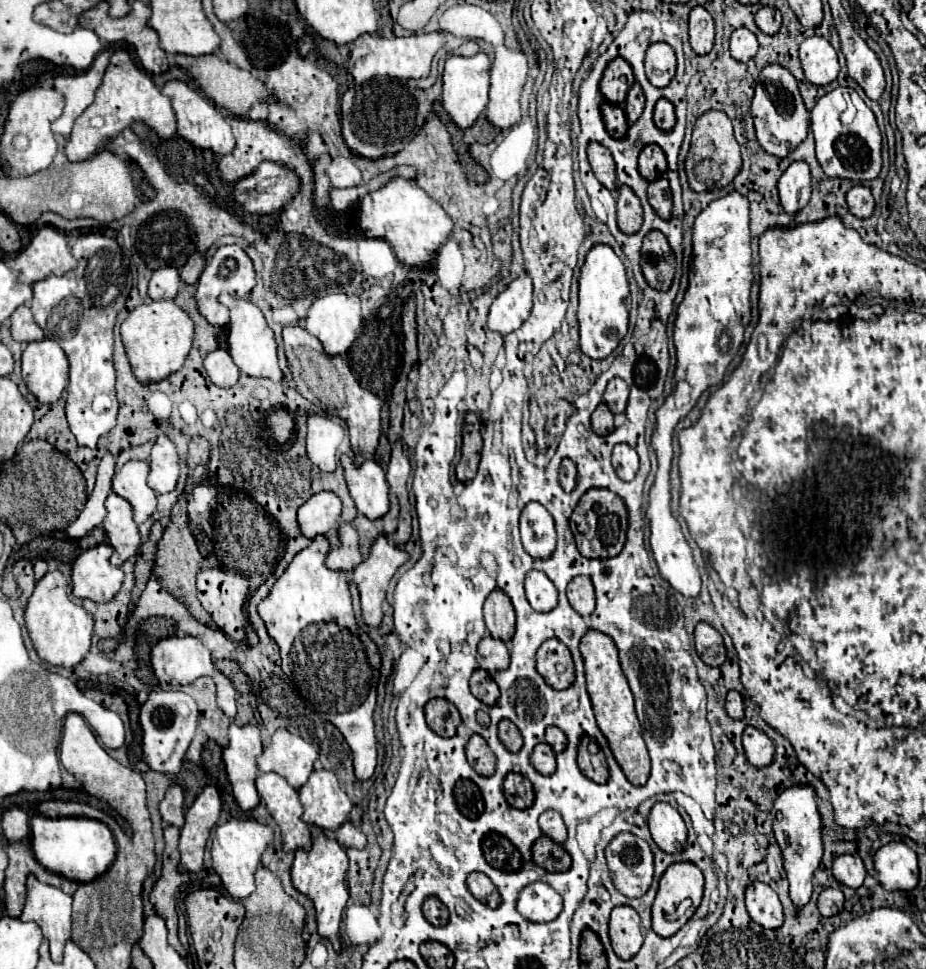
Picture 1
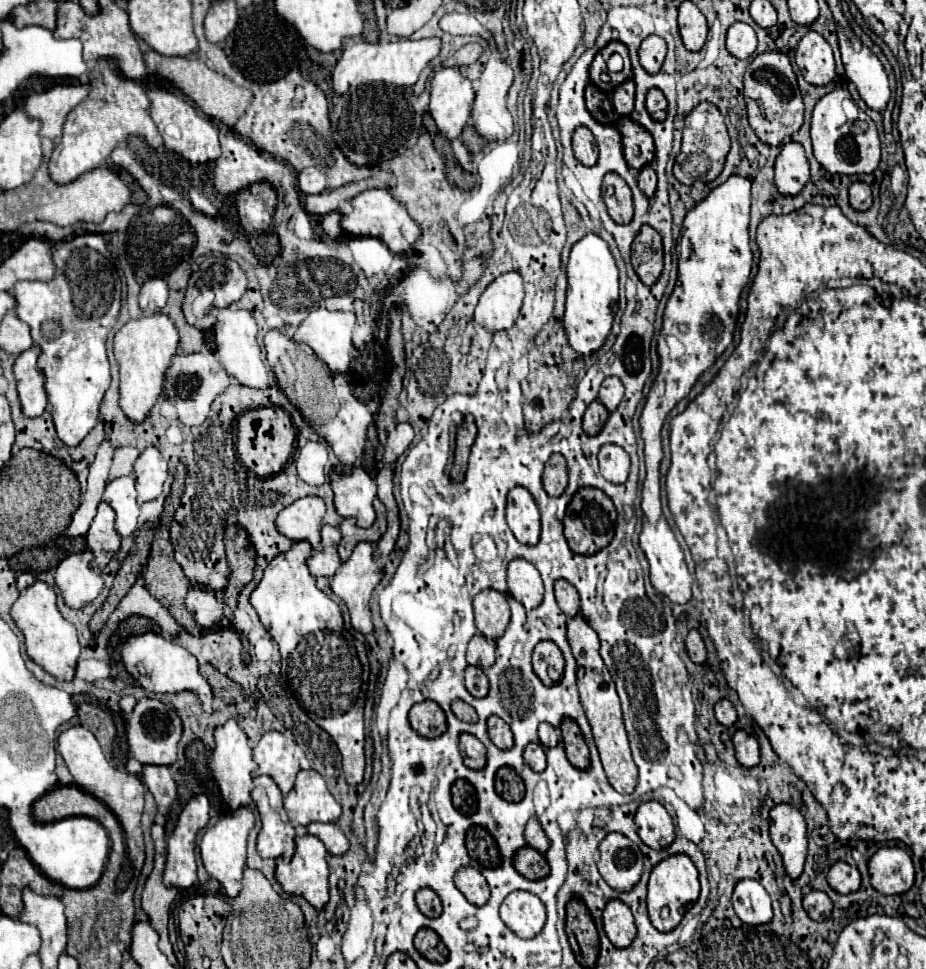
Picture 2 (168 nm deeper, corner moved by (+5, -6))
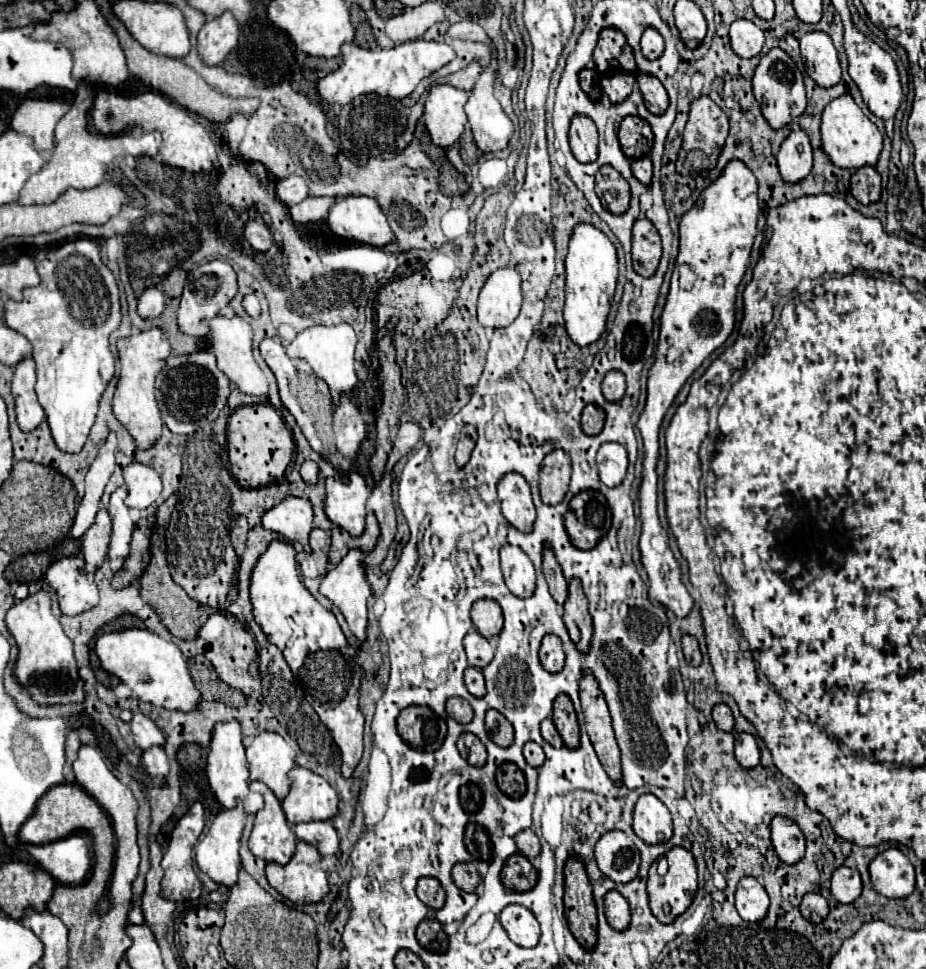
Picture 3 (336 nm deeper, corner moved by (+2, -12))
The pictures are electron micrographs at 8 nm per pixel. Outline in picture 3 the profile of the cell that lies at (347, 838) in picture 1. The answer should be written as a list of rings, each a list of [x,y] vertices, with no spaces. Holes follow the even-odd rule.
[[[325,821],[297,823],[293,827],[293,831],[299,841],[305,841],[305,843],[311,843],[313,847],[317,847],[321,857],[339,853],[339,835],[337,835],[335,827]]]

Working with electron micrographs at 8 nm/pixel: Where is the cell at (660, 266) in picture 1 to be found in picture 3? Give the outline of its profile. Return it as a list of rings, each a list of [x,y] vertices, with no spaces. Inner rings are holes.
[[[649,219],[633,223],[633,267],[639,275],[653,275],[661,259],[661,239]]]

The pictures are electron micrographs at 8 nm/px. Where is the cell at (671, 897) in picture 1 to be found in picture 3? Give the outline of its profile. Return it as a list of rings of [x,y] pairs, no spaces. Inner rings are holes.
[[[673,847],[667,855],[669,873],[665,877],[657,875],[657,865],[651,865],[647,877],[647,893],[653,915],[661,923],[671,923],[679,917],[693,901],[697,891],[697,867],[693,853],[683,847]],[[669,903],[671,911],[665,913],[663,905]]]

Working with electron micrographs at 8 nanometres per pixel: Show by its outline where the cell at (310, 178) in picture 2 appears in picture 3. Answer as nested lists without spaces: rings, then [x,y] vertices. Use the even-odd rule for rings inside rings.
[[[303,177],[277,179],[277,181],[273,181],[273,187],[275,187],[277,199],[287,207],[291,207],[307,197],[307,179],[303,179]]]

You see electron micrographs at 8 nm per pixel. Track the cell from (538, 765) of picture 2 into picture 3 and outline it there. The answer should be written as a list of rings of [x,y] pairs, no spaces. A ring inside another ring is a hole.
[[[535,741],[525,743],[525,747],[523,747],[523,755],[525,755],[527,763],[529,763],[529,765],[533,765],[533,767],[543,765],[543,761],[545,761],[545,753],[543,753],[541,745],[537,745]]]

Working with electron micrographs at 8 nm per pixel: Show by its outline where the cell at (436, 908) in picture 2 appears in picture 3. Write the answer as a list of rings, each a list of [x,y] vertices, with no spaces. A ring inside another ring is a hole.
[[[421,877],[417,883],[417,897],[431,909],[441,909],[445,905],[445,889],[435,877]]]

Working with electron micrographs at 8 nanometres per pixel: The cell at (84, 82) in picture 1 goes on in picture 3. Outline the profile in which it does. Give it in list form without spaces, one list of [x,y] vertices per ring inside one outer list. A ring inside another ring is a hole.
[[[25,99],[11,119],[11,129],[25,133],[41,153],[51,153],[55,147],[55,125],[69,111],[67,103],[55,100]]]

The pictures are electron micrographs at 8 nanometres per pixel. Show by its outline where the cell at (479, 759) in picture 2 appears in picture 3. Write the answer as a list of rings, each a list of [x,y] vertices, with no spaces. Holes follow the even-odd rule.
[[[463,731],[461,733],[461,737],[457,741],[457,747],[459,747],[461,757],[465,757],[475,767],[481,767],[487,761],[485,745],[473,733],[469,733],[469,731]]]

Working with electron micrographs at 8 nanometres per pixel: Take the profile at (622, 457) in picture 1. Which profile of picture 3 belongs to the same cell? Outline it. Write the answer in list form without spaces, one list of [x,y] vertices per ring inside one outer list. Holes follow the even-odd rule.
[[[603,443],[597,451],[599,477],[607,487],[617,487],[627,471],[627,451],[619,443]]]

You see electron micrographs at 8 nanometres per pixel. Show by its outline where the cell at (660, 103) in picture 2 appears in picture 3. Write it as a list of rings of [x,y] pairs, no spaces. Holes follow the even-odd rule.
[[[637,73],[637,83],[639,83],[639,89],[643,93],[643,99],[645,99],[645,107],[655,113],[655,115],[661,115],[667,105],[669,105],[669,97],[667,97],[667,91],[665,87],[661,85],[661,81],[653,75],[645,75],[645,73]]]

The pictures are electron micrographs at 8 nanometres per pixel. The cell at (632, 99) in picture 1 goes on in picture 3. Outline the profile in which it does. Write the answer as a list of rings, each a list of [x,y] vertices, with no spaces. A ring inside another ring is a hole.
[[[623,71],[601,77],[601,87],[609,95],[611,103],[621,103],[623,99],[627,99],[633,83],[635,83],[635,75],[633,73],[623,73]]]

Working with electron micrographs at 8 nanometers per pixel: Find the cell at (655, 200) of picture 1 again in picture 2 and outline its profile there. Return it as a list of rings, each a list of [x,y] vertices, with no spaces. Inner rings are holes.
[[[648,165],[644,167],[640,173],[638,173],[638,187],[640,191],[648,197],[648,199],[654,199],[654,193],[656,193],[656,171]]]

